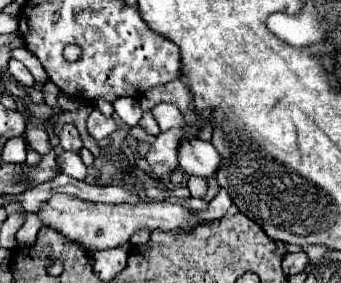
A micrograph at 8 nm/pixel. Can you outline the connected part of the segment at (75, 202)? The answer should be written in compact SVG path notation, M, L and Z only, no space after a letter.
M55 194L39 212L39 218L45 226L55 228L69 240L81 244L87 250L101 250L101 248L113 248L123 246L129 242L133 232L137 230L155 230L161 228L165 232L177 230L177 228L193 228L201 220L193 218L187 208L183 208L179 202L139 202L139 204L95 204L85 202L77 196L69 194Z

